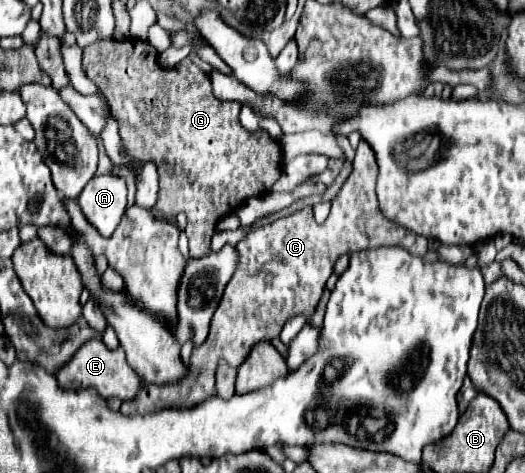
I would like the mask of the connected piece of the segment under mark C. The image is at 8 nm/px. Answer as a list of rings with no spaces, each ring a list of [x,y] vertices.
[[[360,141],[358,149],[356,149],[356,157],[354,157],[354,171],[346,179],[342,191],[332,199],[332,211],[324,225],[313,226],[313,219],[309,218],[313,217],[313,214],[309,211],[309,207],[304,207],[288,217],[276,219],[274,223],[254,229],[246,239],[242,239],[236,245],[236,249],[240,251],[240,265],[238,265],[234,277],[230,279],[230,283],[226,285],[220,305],[212,317],[210,333],[208,333],[206,341],[200,343],[192,351],[192,357],[190,357],[192,375],[188,375],[184,381],[170,383],[170,385],[148,385],[146,383],[146,387],[144,387],[146,391],[142,391],[134,401],[122,403],[120,411],[124,415],[154,413],[154,411],[160,411],[166,407],[192,407],[196,403],[202,403],[206,397],[210,397],[210,391],[214,391],[214,371],[216,371],[220,357],[224,357],[232,367],[238,367],[254,343],[276,339],[290,317],[302,315],[306,319],[306,323],[310,323],[310,319],[316,311],[316,305],[320,301],[322,289],[324,289],[328,277],[334,273],[334,263],[340,255],[344,255],[344,253],[350,255],[356,251],[376,249],[376,247],[404,247],[412,255],[424,257],[428,251],[428,239],[424,239],[422,235],[416,235],[414,231],[408,231],[406,227],[400,227],[398,223],[392,223],[390,219],[384,219],[384,215],[380,215],[378,199],[376,199],[376,177],[378,177],[376,155],[372,155],[372,147],[368,147],[368,143]]]

